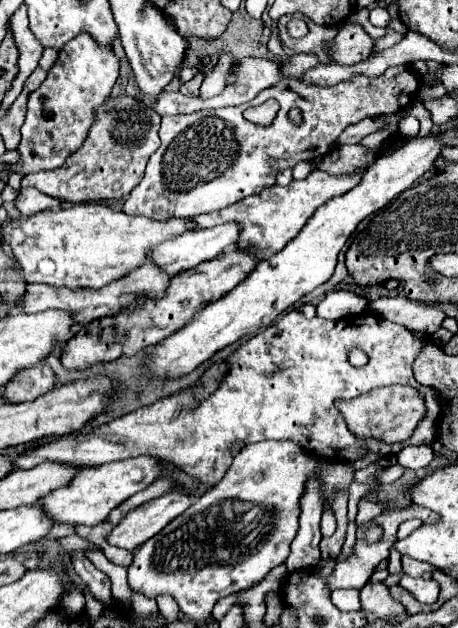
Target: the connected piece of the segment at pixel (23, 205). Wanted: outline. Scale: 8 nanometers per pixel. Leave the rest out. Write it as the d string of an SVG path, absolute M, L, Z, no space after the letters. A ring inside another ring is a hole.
M20 188L18 198L16 198L16 208L20 210L22 216L32 216L32 214L42 212L42 210L60 208L60 200L46 196L36 188Z

